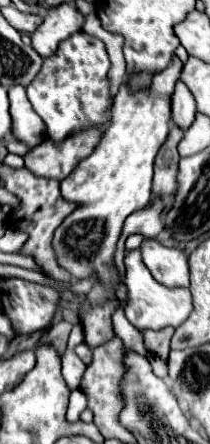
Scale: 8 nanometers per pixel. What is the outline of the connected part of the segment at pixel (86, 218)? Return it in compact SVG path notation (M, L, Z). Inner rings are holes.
M173 55L171 65L155 73L147 87L129 91L131 85L127 79L123 79L119 93L113 99L113 119L109 131L105 131L105 137L95 147L95 151L83 159L69 177L61 181L61 195L67 201L81 203L81 209L73 211L53 237L57 261L73 277L85 279L87 275L97 273L101 283L117 287L117 269L109 269L105 265L113 263L123 221L149 203L153 161L169 135L171 97L181 71L183 63L177 55Z

